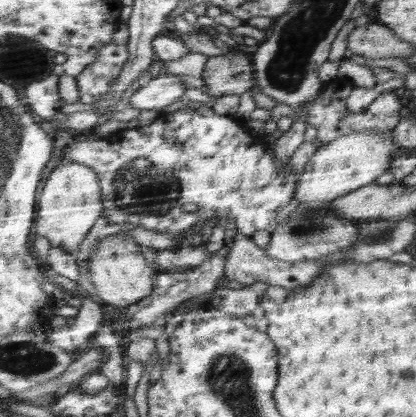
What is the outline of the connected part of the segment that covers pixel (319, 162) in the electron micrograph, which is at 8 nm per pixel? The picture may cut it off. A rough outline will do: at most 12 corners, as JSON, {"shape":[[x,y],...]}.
{"shape":[[391,132],[323,146],[297,204],[333,203],[392,169]]}

